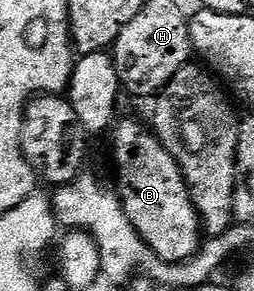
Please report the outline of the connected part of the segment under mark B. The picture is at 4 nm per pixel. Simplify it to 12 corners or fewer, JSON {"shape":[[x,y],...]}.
{"shape":[[119,119],[116,188],[164,262],[204,229],[180,166],[147,125]]}

